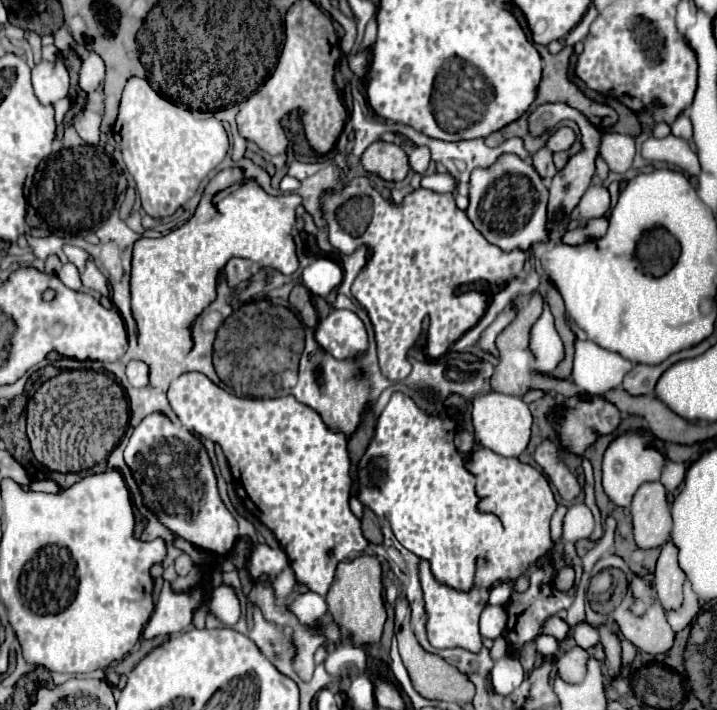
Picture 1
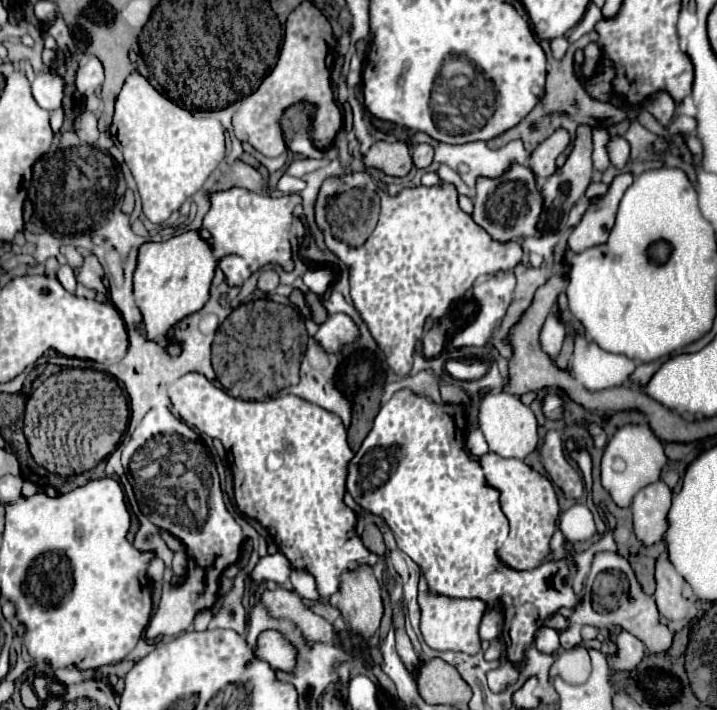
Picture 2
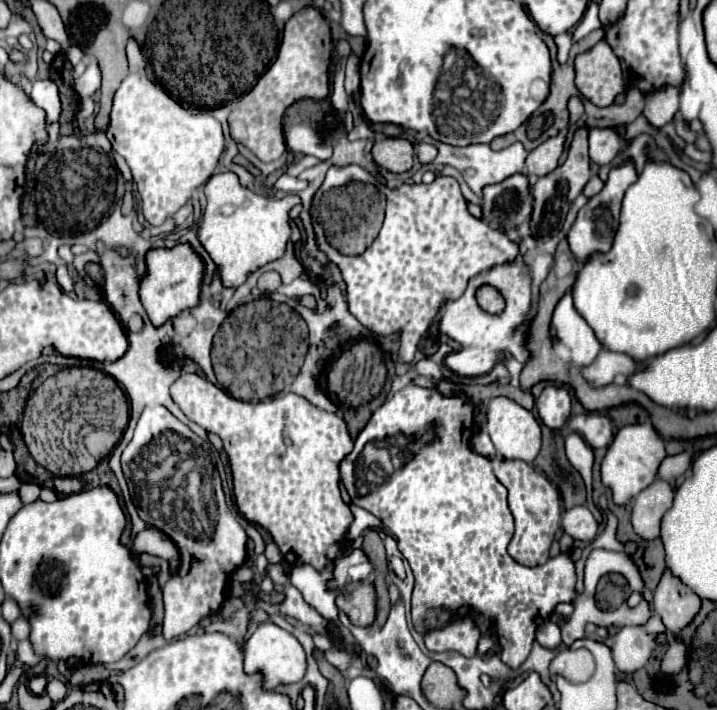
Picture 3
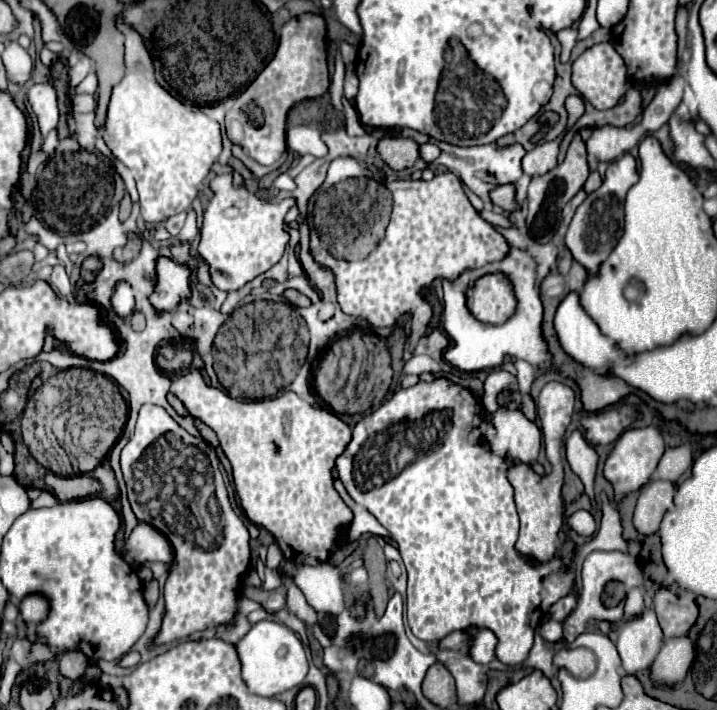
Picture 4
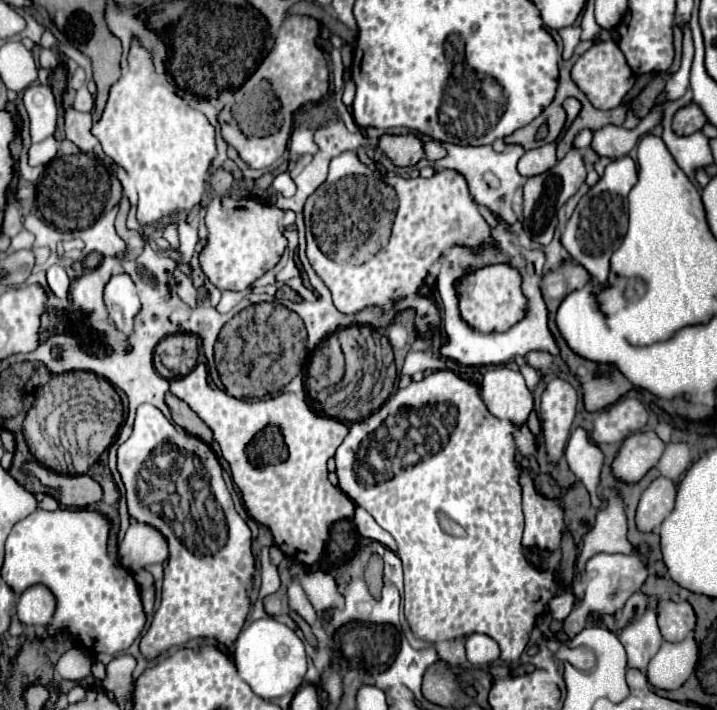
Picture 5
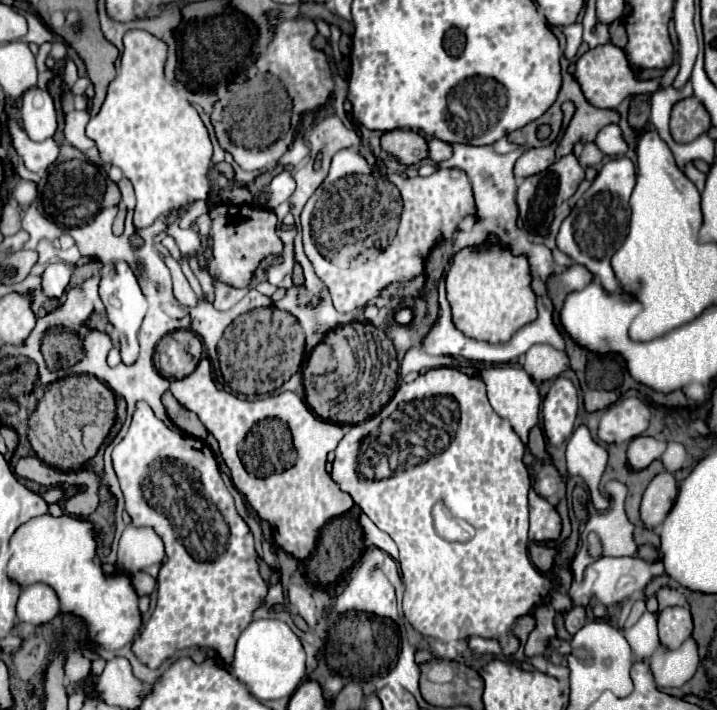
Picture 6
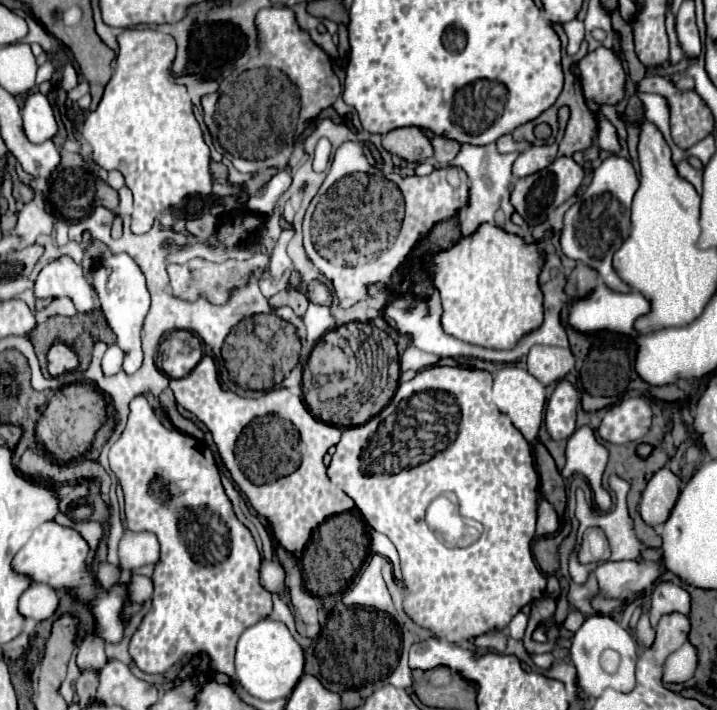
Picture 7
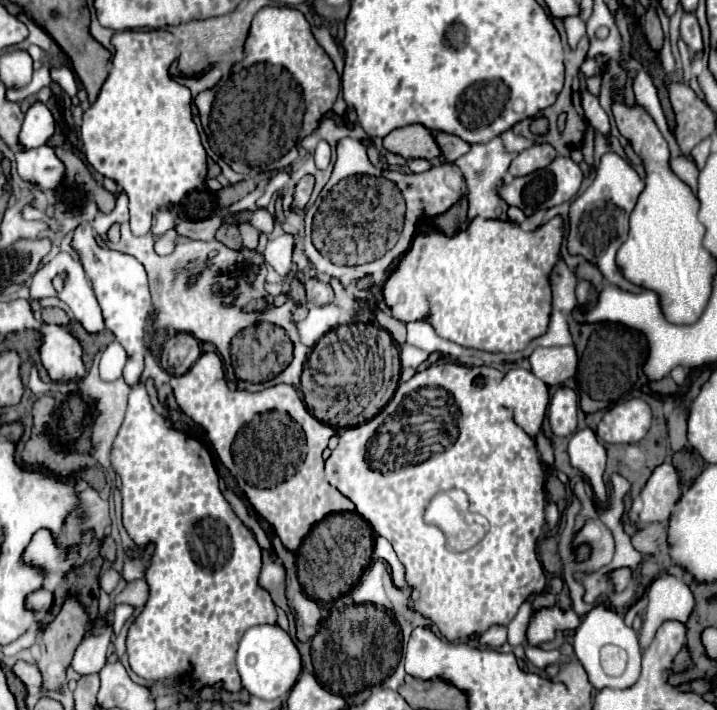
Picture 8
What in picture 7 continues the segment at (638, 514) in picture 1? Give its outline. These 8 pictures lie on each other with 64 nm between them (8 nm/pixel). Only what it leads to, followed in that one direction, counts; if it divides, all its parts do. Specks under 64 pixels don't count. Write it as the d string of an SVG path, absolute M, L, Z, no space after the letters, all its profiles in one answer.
M668 466L660 468L650 478L648 486L642 492L642 500L640 500L642 520L652 528L664 524L678 500L678 494L680 494L678 476Z

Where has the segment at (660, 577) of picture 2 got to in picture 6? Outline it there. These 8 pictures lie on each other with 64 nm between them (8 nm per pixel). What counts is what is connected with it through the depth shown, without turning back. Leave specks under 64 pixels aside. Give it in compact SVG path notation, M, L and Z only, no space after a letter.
M666 608L658 616L658 636L666 650L676 650L692 634L692 618L688 608Z

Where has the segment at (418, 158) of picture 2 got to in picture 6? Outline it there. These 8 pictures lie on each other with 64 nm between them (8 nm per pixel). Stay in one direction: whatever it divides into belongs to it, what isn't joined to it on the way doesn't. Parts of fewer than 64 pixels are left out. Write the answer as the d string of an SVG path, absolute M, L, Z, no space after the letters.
M432 138L432 140L428 142L428 146L430 146L430 158L432 158L436 164L440 164L440 162L444 162L444 160L448 160L448 158L452 156L452 144L448 144L448 142L444 142L444 140Z

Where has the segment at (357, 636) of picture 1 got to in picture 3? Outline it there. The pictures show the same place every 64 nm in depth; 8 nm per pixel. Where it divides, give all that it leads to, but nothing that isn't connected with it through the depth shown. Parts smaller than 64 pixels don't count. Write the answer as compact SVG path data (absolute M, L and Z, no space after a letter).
M362 584L348 596L340 594L336 604L338 604L338 608L342 612L348 614L348 618L356 626L368 626L368 624L374 622L376 594L374 594L374 586L372 584Z

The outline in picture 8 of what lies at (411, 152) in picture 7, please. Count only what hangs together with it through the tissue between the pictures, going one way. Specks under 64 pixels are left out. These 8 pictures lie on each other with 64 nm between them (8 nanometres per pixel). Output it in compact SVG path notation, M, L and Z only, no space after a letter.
M410 124L404 128L392 130L384 138L384 148L388 152L400 154L402 158L426 158L434 160L440 156L440 148L432 136L432 132L420 124Z

